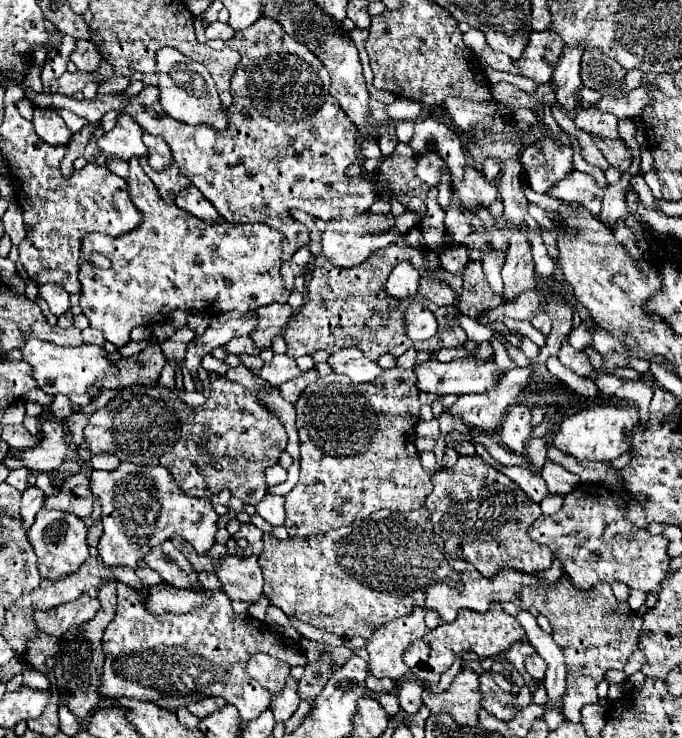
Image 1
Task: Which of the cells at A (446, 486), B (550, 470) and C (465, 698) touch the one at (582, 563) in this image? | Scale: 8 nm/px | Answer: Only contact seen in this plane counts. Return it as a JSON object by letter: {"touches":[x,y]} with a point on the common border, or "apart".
{"A":{"touches":[537,541]},"B":{"touches":[573,489]},"C":"apart"}

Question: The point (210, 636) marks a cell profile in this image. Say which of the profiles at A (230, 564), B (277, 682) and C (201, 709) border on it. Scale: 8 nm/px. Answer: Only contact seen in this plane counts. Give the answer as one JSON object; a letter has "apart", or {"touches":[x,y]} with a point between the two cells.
{"A":{"touches":[225,593]},"B":{"touches":[254,678]},"C":{"touches":[208,698]}}

